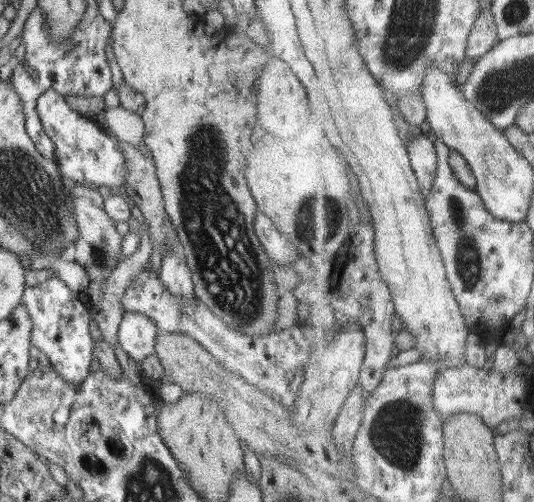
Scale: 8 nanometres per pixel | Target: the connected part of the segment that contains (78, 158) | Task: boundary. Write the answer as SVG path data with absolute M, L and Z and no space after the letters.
M53 89L46 90L39 96L36 110L42 131L54 142L54 160L61 174L84 186L108 186L115 192L123 189L127 178L127 165L117 139L105 134L92 118L71 110L65 96Z

